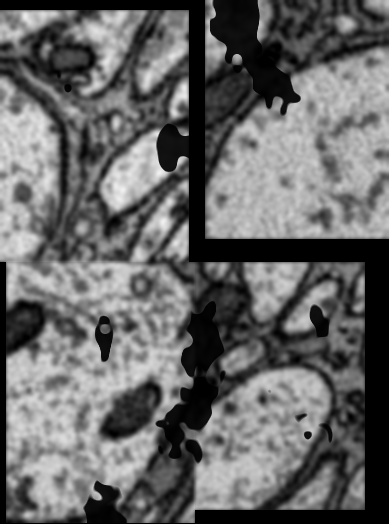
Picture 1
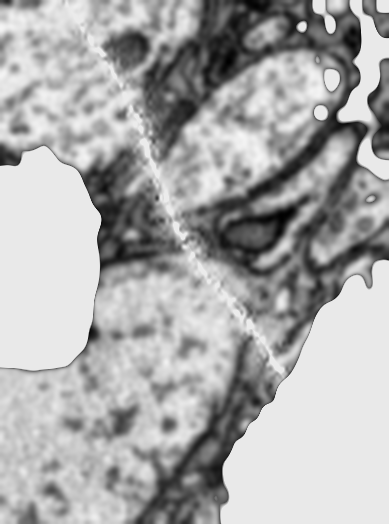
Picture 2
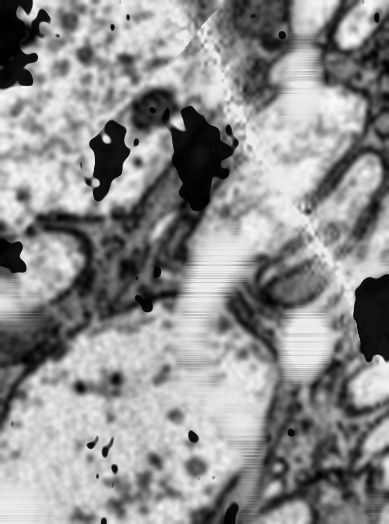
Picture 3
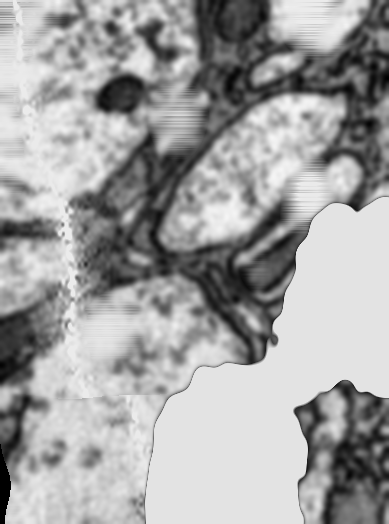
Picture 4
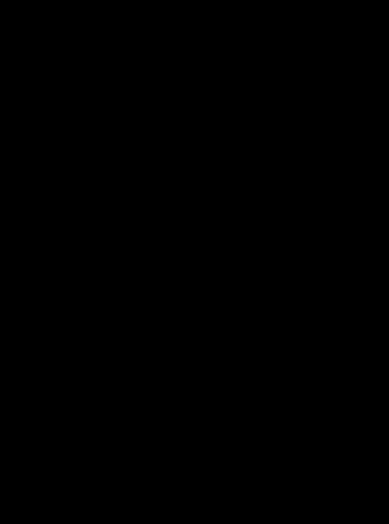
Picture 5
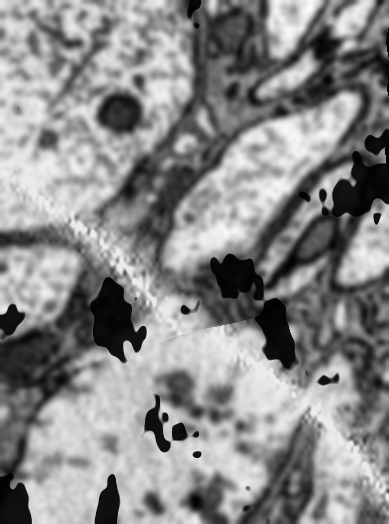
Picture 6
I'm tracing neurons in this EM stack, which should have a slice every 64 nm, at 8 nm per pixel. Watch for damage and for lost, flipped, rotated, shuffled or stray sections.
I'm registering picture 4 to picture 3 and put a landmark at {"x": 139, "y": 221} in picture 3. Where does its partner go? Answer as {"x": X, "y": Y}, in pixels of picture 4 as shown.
{"x": 101, "y": 211}

